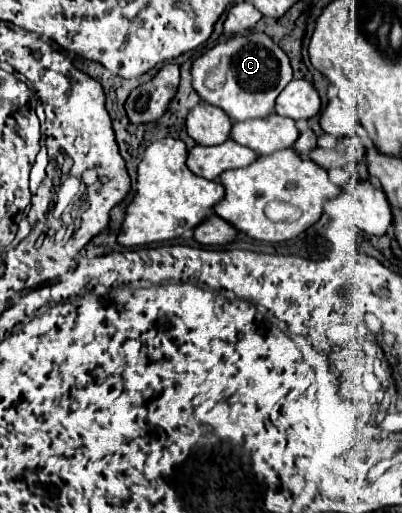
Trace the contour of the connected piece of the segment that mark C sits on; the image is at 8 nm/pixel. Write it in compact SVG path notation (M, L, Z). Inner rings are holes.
M246 32L228 38L226 42L216 44L208 52L192 64L192 88L198 96L214 106L220 106L232 120L248 120L248 118L264 118L274 110L274 102L278 94L288 86L292 80L292 66L286 52L268 36L258 32ZM222 68L224 82L218 88L210 90L204 80L210 70Z

